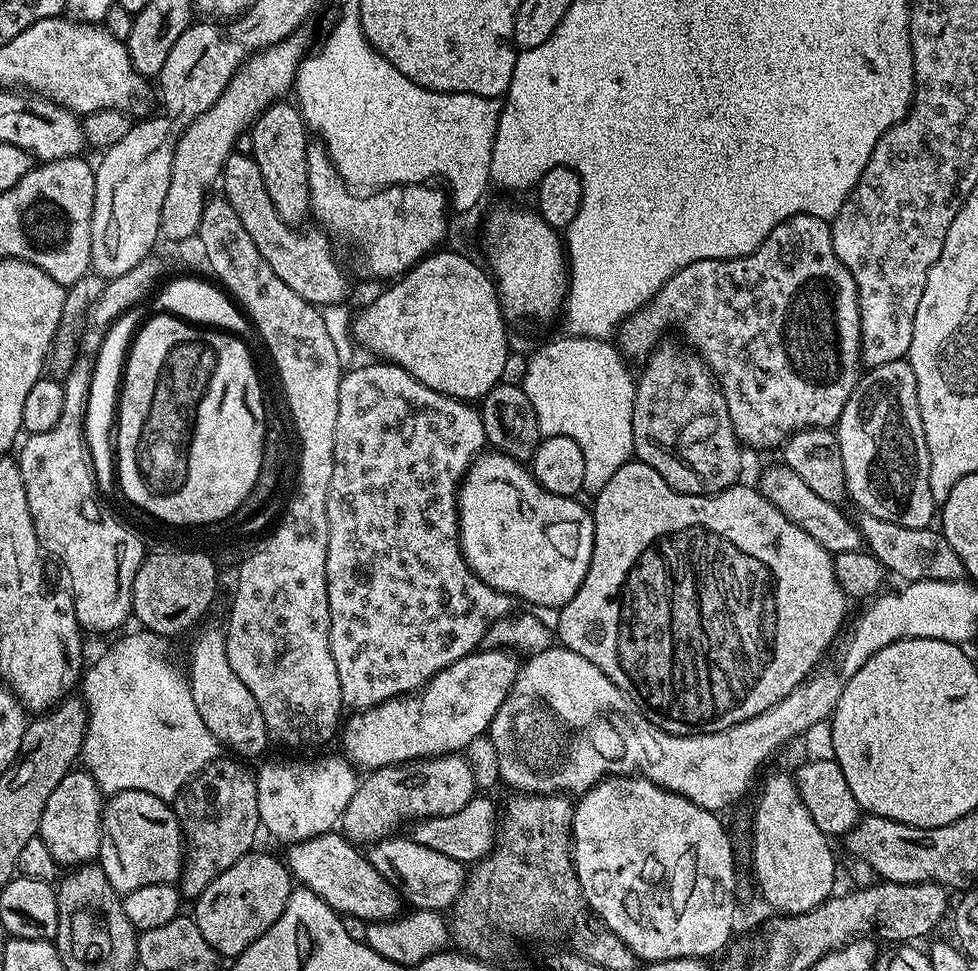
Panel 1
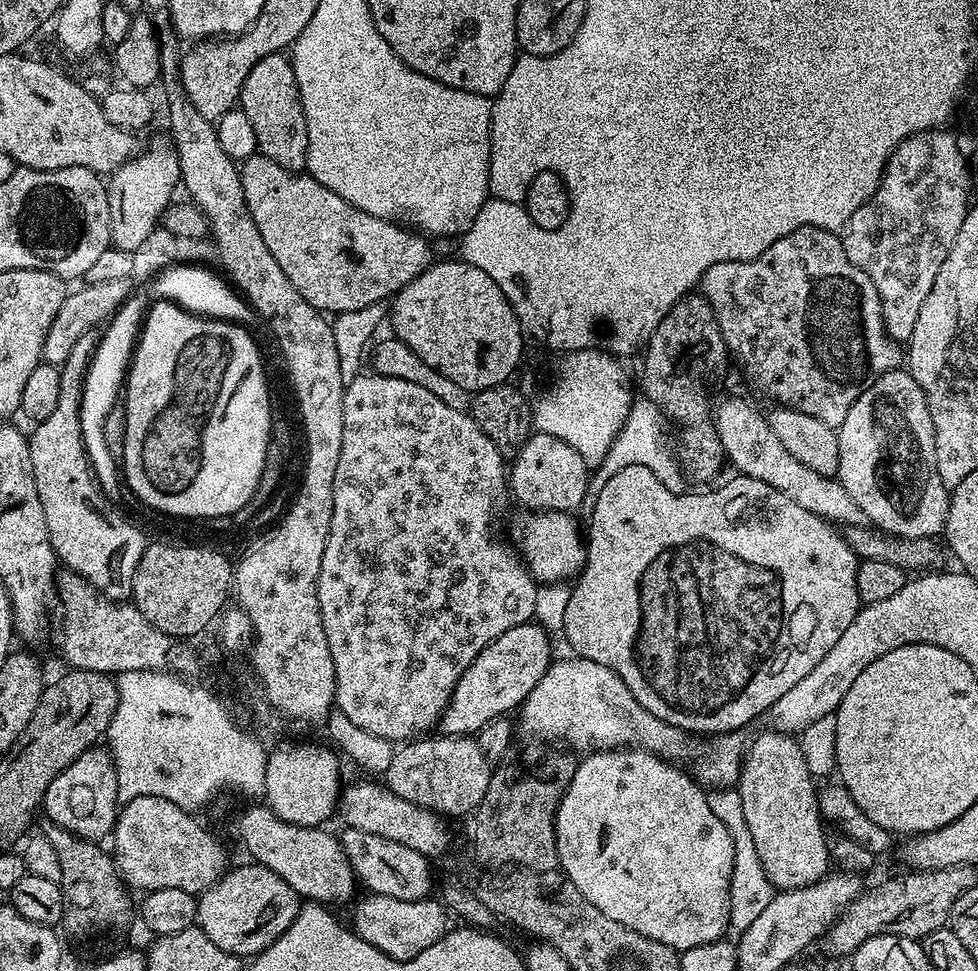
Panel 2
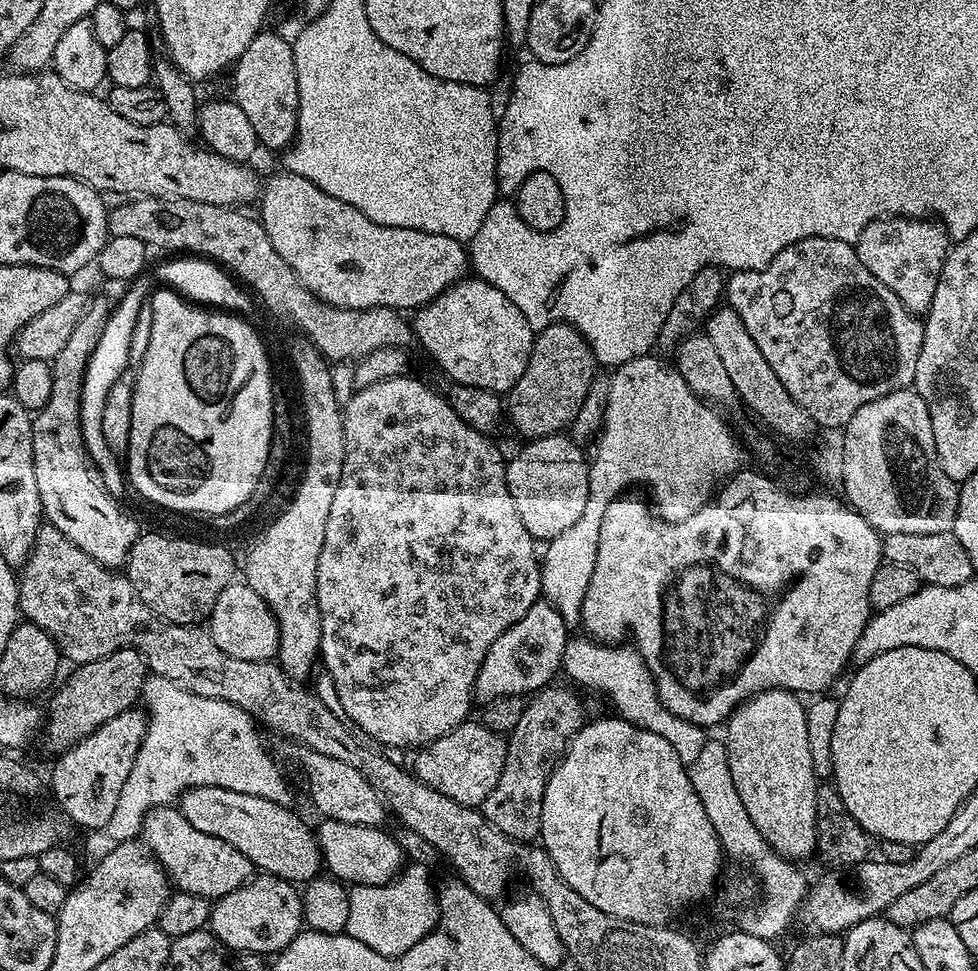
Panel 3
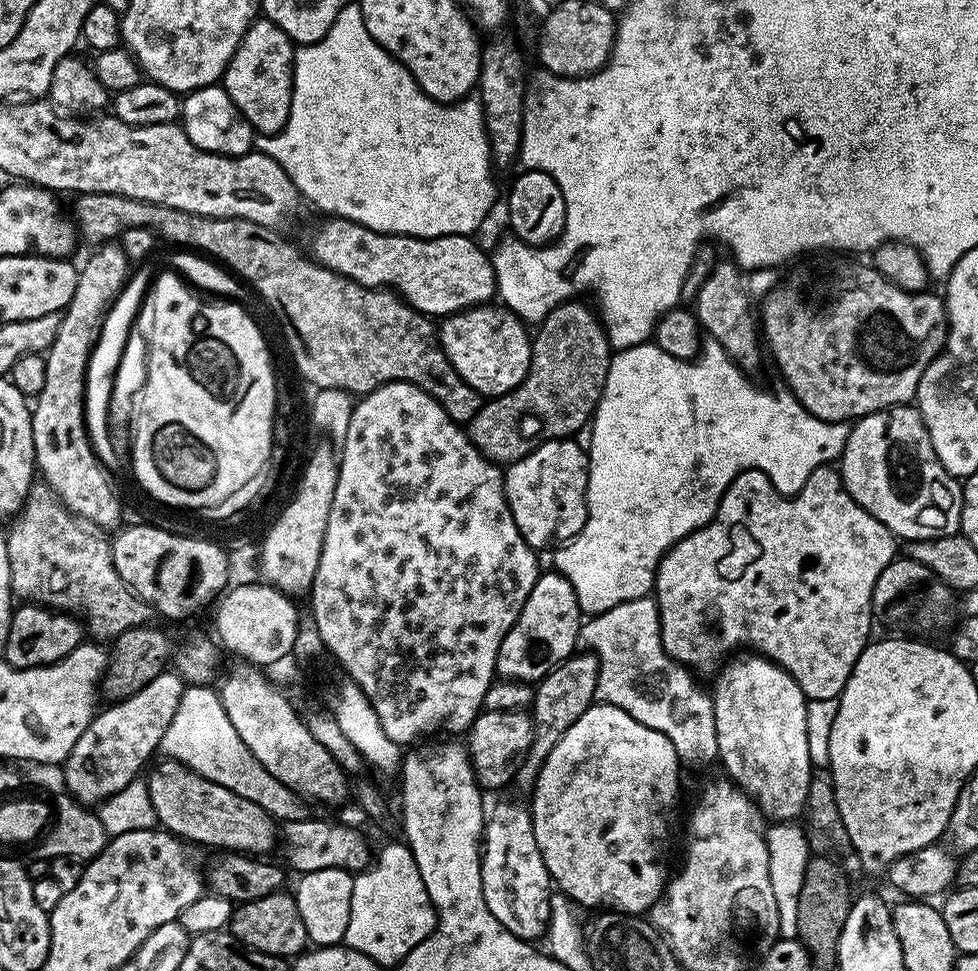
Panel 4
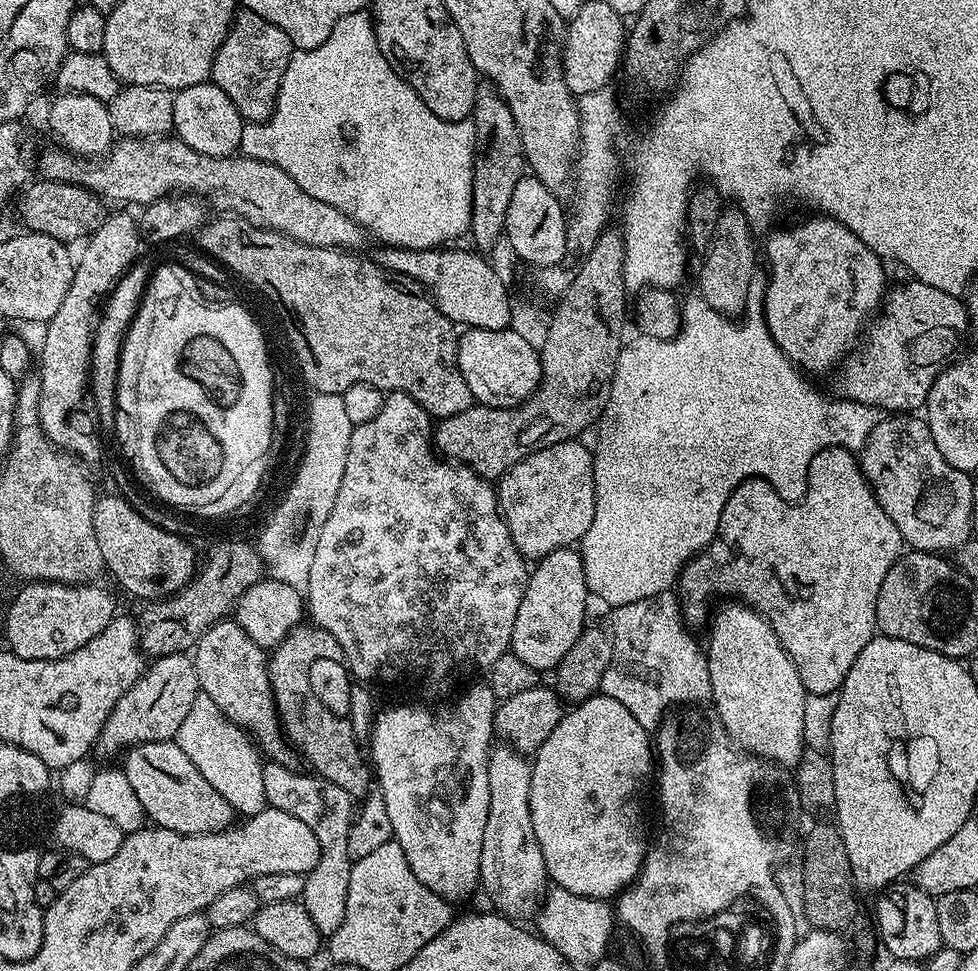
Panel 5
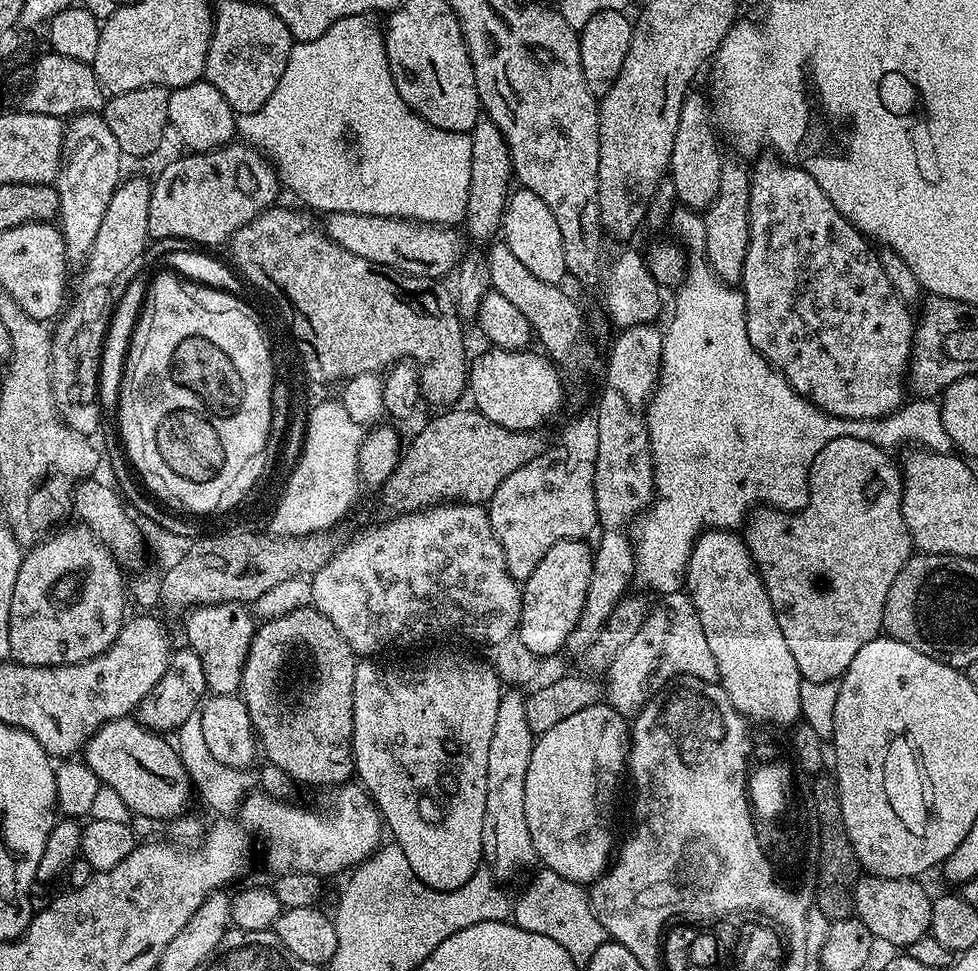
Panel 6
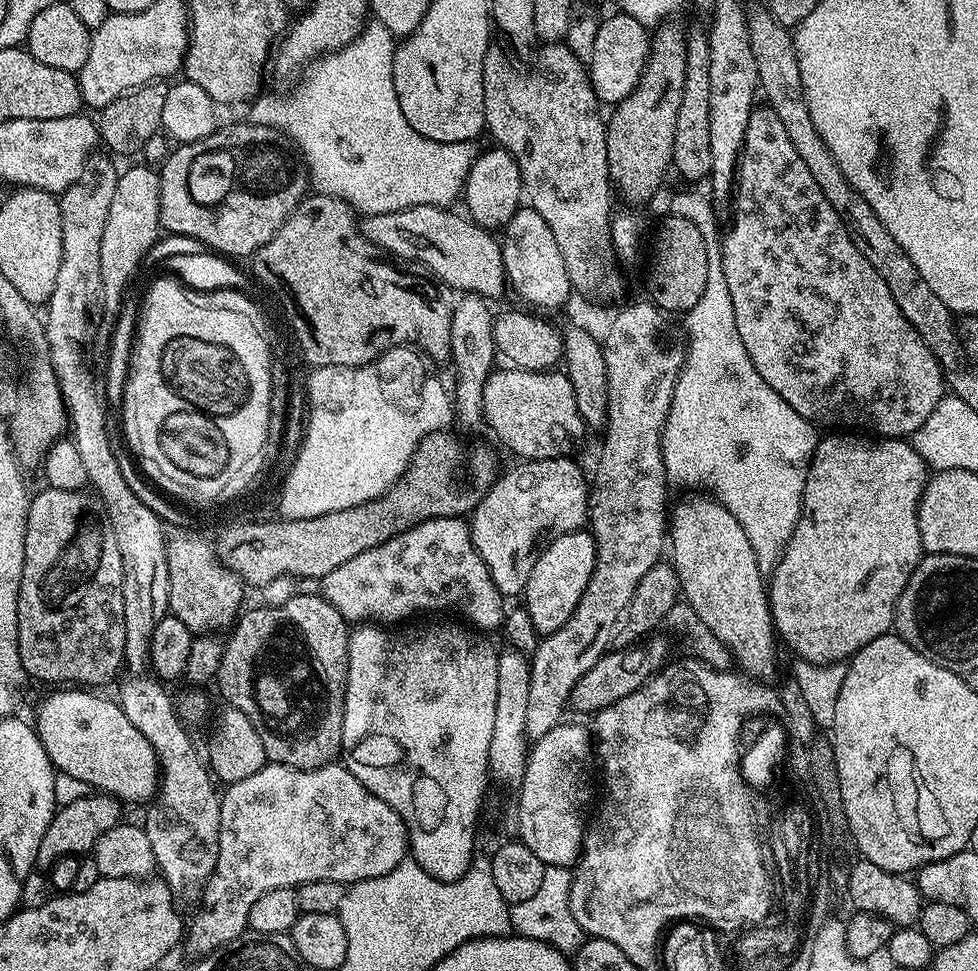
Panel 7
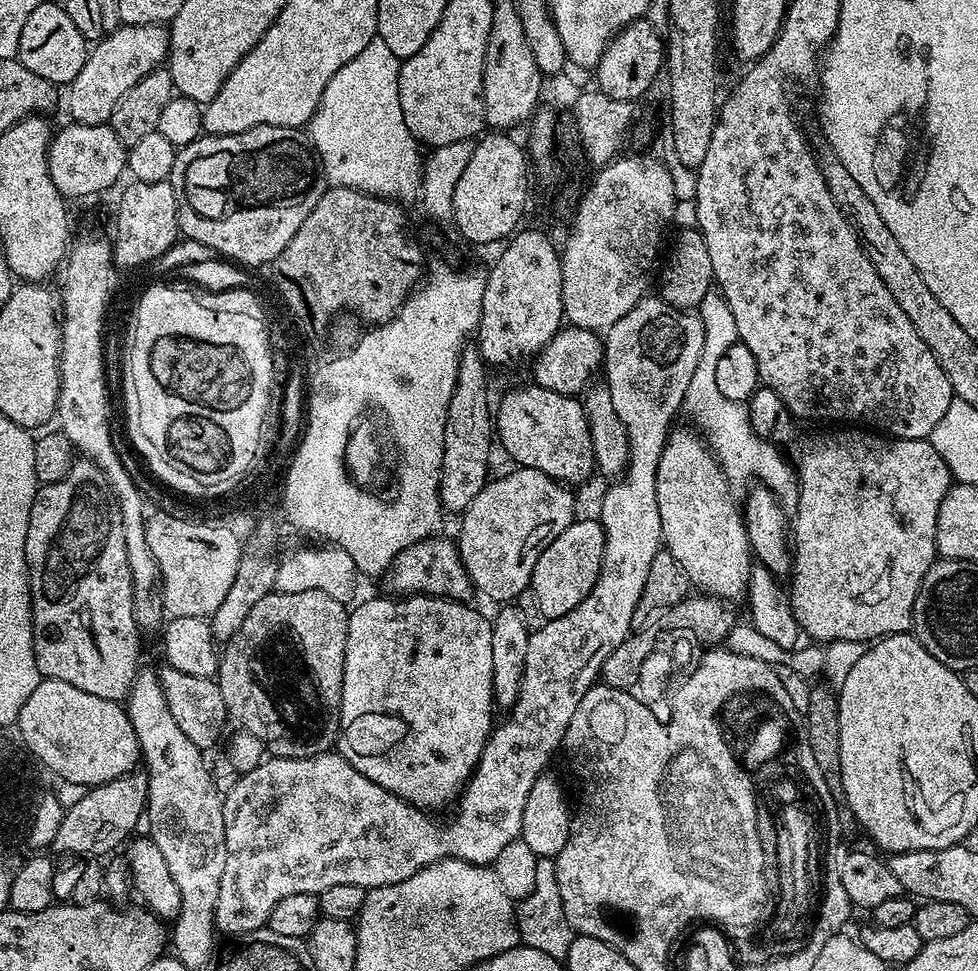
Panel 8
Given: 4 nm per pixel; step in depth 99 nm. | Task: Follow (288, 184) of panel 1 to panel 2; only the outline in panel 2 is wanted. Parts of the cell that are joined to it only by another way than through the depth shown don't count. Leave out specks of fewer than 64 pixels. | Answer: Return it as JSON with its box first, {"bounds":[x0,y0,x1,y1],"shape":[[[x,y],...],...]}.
{"bounds":[238,52,308,172],"shape":[[[284,52],[262,58],[250,70],[240,91],[238,108],[246,114],[254,130],[259,155],[270,158],[289,172],[300,172],[308,162],[308,127],[300,101],[298,82],[294,78],[292,61]]]}

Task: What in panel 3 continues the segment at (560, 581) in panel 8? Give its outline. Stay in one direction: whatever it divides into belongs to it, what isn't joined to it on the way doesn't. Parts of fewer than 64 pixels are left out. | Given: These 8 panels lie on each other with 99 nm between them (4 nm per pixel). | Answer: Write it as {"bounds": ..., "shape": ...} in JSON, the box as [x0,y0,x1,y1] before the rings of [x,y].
{"bounds":[475,598,570,702],"shape":[[[541,598],[518,623],[510,626],[488,648],[476,679],[475,699],[487,702],[503,696],[535,694],[553,683],[552,675],[561,671],[563,650],[570,637],[569,625],[554,606]]]}

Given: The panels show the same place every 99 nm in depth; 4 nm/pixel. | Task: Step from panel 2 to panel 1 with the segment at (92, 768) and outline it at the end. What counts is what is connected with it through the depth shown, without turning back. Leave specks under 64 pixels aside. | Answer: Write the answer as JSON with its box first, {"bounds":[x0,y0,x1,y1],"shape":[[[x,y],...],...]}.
{"bounds":[38,770,105,866],"shape":[[[87,770],[68,772],[62,782],[54,786],[54,794],[46,798],[46,810],[42,810],[38,834],[46,842],[46,850],[50,850],[57,865],[77,866],[99,857],[105,803],[105,793],[101,792],[95,777]]]}

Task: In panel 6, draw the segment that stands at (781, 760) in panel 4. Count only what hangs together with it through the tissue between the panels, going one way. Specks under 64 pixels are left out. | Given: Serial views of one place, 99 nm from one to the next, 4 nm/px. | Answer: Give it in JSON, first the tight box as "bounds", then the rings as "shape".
{"bounds":[686,530,802,726],"shape":[[[706,530],[696,539],[686,569],[686,591],[694,602],[694,610],[698,610],[698,622],[702,622],[702,631],[714,654],[714,662],[718,662],[718,683],[726,690],[734,710],[738,710],[745,720],[756,726],[795,725],[801,719],[802,677],[798,662],[794,662],[790,646],[786,646],[782,626],[778,626],[778,618],[752,555],[748,552],[748,545],[735,531]]]}

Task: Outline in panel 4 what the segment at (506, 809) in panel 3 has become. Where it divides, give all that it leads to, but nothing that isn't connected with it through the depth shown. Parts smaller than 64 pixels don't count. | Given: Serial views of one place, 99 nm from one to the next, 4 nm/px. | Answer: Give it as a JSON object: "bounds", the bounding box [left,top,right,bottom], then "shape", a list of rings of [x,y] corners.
{"bounds":[514,654,600,790],"shape":[[[573,654],[567,660],[563,660],[559,666],[546,673],[544,677],[535,685],[536,697],[533,698],[530,705],[530,715],[532,724],[536,728],[536,739],[533,740],[528,757],[524,759],[524,765],[518,770],[518,774],[514,777],[515,783],[521,784],[525,790],[531,789],[536,783],[536,775],[540,772],[540,767],[546,762],[546,758],[550,754],[550,750],[554,750],[554,746],[558,742],[558,738],[562,738],[562,734],[566,734],[566,730],[570,726],[574,726],[574,722],[578,722],[578,718],[582,718],[585,710],[591,706],[596,700],[596,687],[598,686],[598,666],[600,663],[595,656],[591,654]]]}

